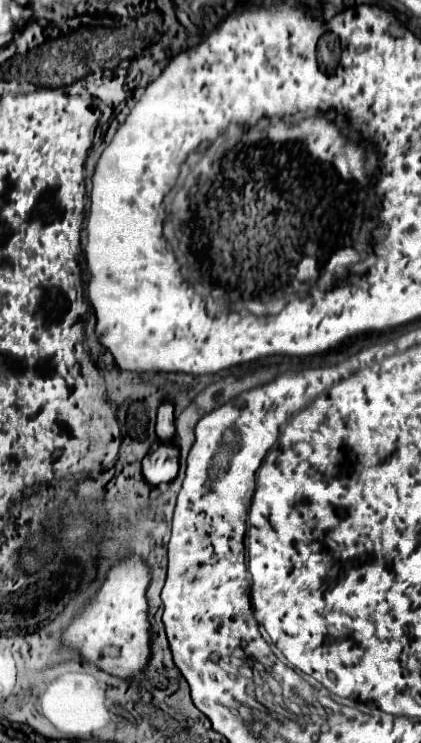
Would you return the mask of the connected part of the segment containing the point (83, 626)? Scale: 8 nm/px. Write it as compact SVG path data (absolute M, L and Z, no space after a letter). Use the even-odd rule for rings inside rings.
M138 557L124 559L120 565L110 569L104 587L98 591L98 595L92 599L92 603L86 605L74 617L74 621L68 625L68 629L64 633L64 641L70 647L78 649L84 655L84 659L100 665L100 669L104 669L116 677L130 679L134 673L142 671L150 657L150 635L148 635L148 619L146 619L148 603L146 603L146 595L144 595L148 581L150 581L150 569L142 563L142 559L138 559Z

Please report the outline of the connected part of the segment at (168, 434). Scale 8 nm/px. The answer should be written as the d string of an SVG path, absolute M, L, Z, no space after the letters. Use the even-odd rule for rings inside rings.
M162 403L162 407L158 409L156 435L158 435L158 441L162 441L162 443L174 443L174 439L176 439L174 407L170 403Z

